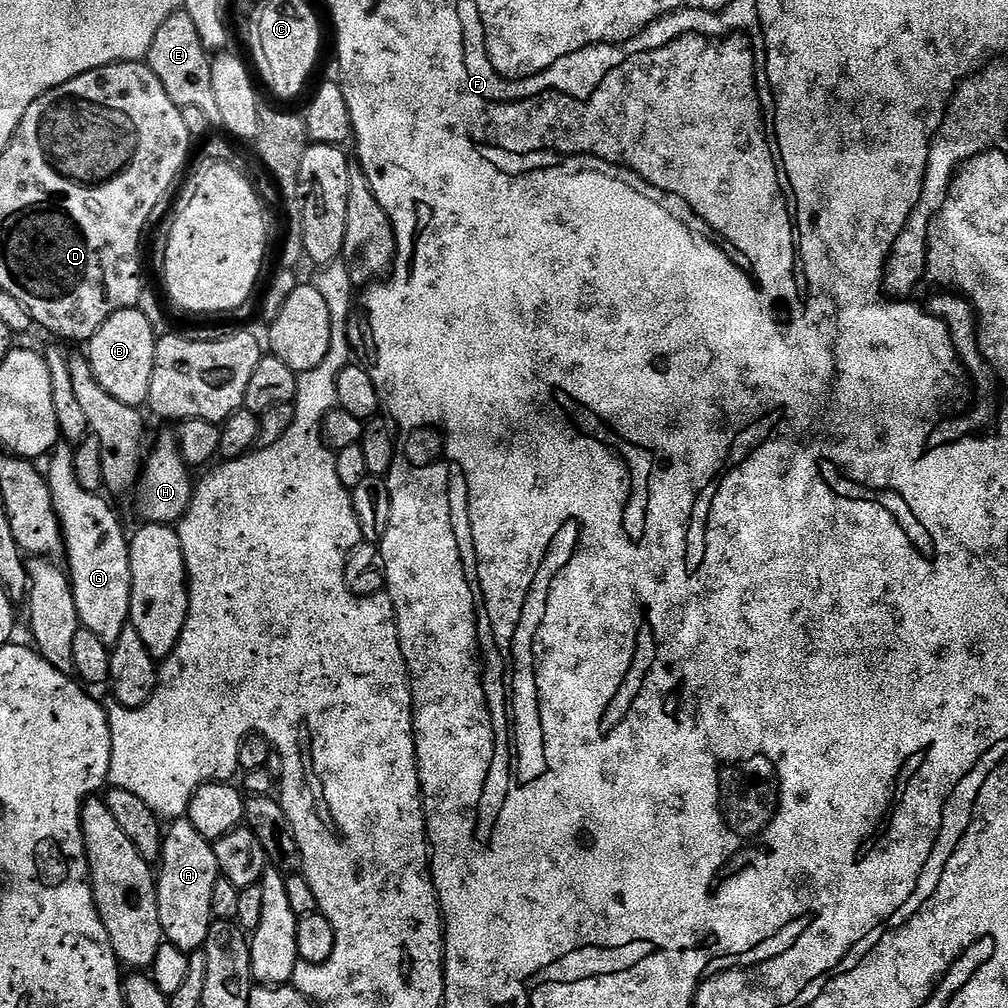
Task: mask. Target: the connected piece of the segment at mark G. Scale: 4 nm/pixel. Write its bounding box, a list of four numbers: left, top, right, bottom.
[46,442,133,645]

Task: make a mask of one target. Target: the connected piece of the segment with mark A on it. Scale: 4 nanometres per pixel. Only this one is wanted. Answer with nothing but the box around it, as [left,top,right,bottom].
[156,818,218,954]

